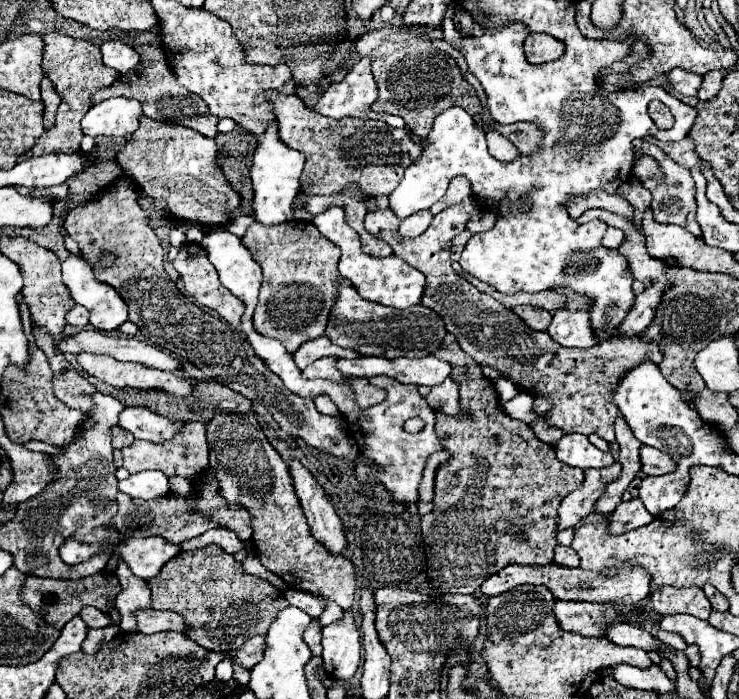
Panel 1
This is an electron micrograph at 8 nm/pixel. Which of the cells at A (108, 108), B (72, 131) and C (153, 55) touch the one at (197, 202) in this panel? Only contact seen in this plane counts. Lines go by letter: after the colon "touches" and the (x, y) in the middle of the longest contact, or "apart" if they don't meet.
A: touches (138, 125)
B: apart
C: touches (179, 125)

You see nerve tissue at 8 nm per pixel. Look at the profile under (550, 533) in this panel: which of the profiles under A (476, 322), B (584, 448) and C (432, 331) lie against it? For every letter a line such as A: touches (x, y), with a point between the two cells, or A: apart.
A: touches (463, 350)
B: touches (566, 463)
C: touches (439, 344)

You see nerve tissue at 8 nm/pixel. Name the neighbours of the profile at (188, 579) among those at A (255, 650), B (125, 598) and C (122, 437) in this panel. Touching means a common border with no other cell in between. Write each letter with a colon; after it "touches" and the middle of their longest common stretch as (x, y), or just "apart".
A: touches (243, 643)
B: touches (150, 593)
C: apart

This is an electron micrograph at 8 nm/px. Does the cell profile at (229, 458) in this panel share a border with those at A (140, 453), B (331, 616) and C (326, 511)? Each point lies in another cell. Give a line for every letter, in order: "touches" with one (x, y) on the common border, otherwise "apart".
A: touches (207, 445)
B: touches (335, 603)
C: touches (306, 517)

